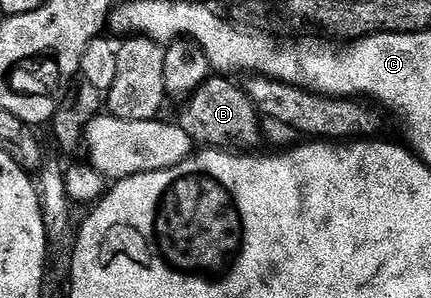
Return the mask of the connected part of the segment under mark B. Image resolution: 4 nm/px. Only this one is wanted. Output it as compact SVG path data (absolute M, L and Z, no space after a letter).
M210 77L203 86L196 91L195 95L187 100L188 108L184 111L182 126L188 131L189 136L197 144L208 149L235 149L244 153L249 149L256 149L262 143L262 119L258 114L256 106L248 96L247 90L243 86L235 87L233 80L228 77Z

